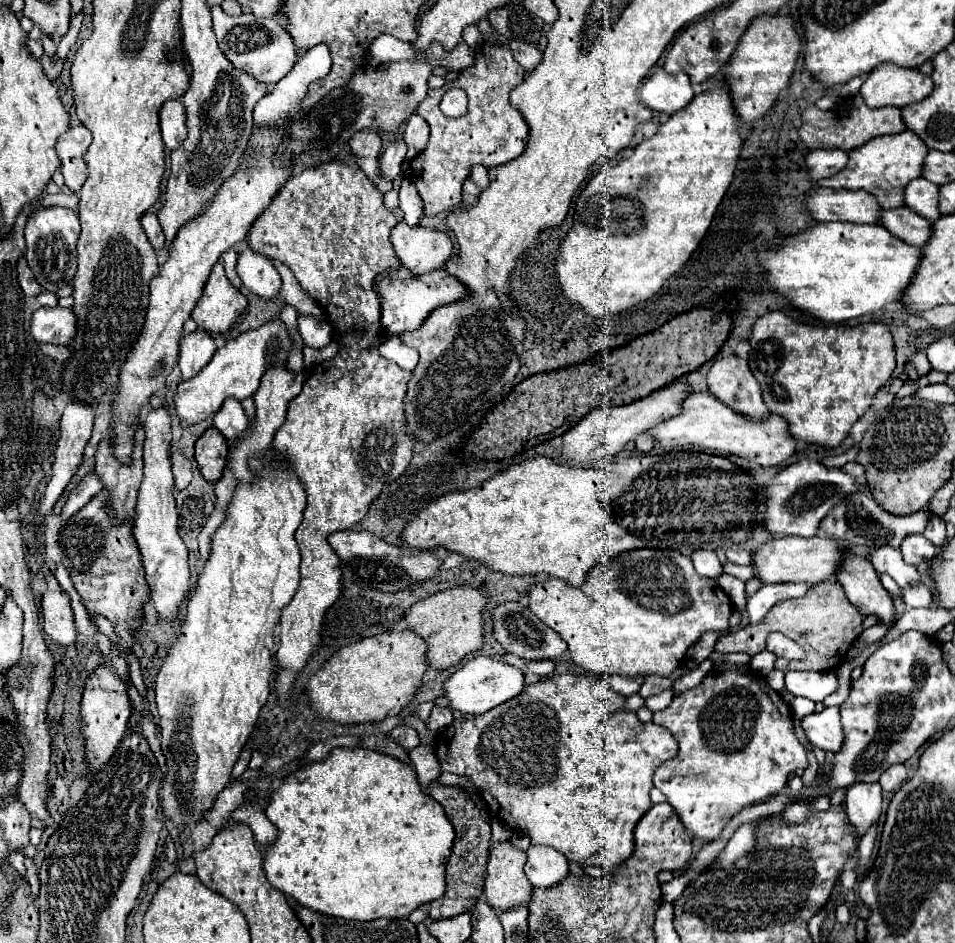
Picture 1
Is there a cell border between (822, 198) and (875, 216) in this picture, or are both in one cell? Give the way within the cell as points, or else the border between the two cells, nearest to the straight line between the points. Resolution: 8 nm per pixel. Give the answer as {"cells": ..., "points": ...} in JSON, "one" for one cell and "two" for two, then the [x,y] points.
{"cells":"one","points":[[849,202],[859,215]]}

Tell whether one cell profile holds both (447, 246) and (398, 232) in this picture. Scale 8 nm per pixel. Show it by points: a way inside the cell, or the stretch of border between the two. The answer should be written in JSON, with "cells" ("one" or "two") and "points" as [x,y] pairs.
{"cells":"one","points":[[440,239]]}

